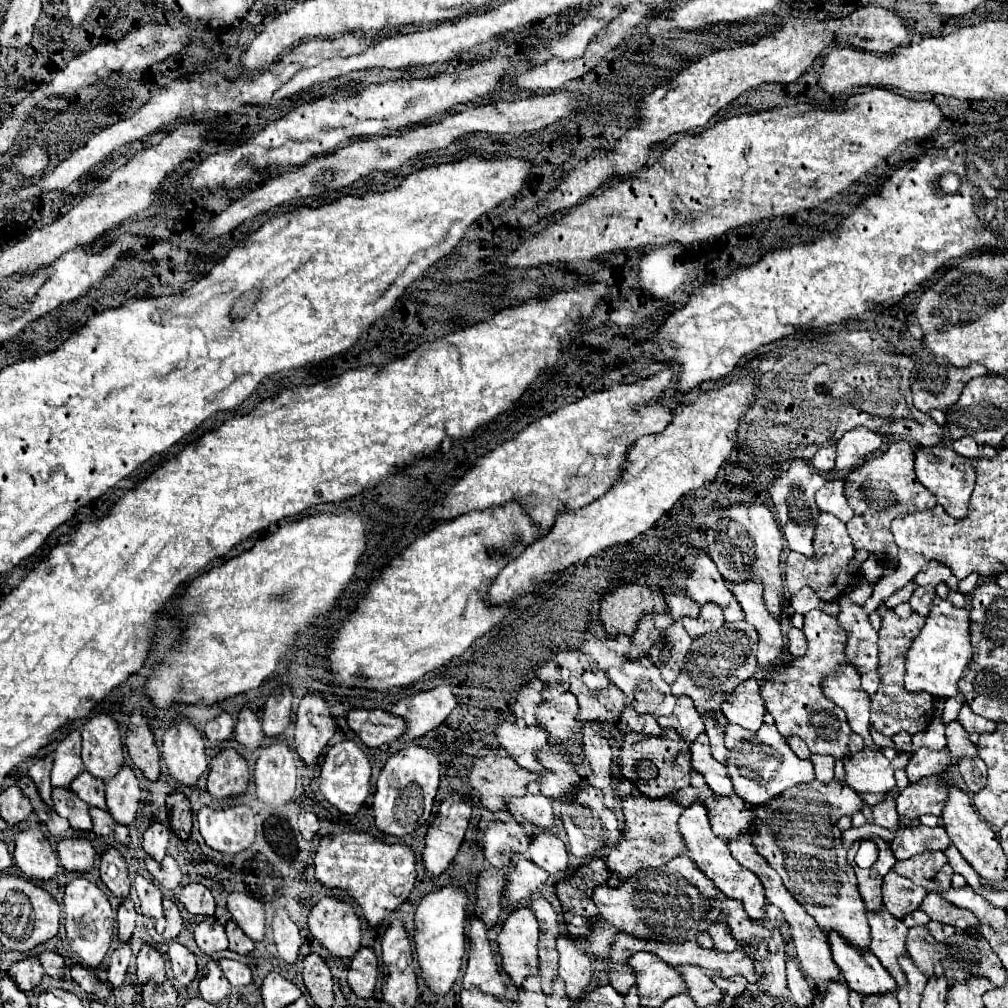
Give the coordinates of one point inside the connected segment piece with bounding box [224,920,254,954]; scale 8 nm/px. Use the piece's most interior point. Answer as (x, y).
(239, 942)

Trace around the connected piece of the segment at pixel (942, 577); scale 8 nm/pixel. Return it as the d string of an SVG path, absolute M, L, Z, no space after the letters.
M931 561L930 566L920 570L914 576L914 582L918 586L936 586L940 582L946 582L950 586L950 590L958 590L958 584L960 584L960 580L952 574L950 568L946 564L937 561Z

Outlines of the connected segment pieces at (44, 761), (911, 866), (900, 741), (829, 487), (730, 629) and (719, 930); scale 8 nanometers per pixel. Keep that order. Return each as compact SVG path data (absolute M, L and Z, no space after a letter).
M52 754L46 756L46 758L40 758L30 770L28 770L28 776L34 778L36 786L38 786L38 792L42 796L42 800L52 806L52 798L50 798L50 792L52 792L52 786L50 786L50 768L52 768Z
M930 852L930 854L918 854L908 860L898 860L892 870L900 876L910 878L914 884L922 884L928 890L940 892L936 886L930 884L930 880L934 878L934 866L946 866L946 864L948 858L944 852Z
M898 732L898 734L892 736L892 740L894 740L898 750L902 750L902 752L910 752L912 750L912 736L908 732Z
M830 480L826 482L816 496L816 504L822 512L830 512L838 516L842 522L848 522L854 518L854 510L850 508L846 494L844 494L844 482L842 480Z
M734 622L734 626L724 624L722 630L716 630L714 634L706 634L692 642L690 658L686 658L684 668L680 672L680 678L672 684L674 696L690 696L694 700L696 710L702 714L702 718L716 720L716 712L722 706L722 700L726 700L728 692L732 694L736 684L746 682L752 678L758 670L758 632L748 622Z
M716 922L716 924L712 924L712 926L708 928L708 932L710 932L712 940L714 940L714 946L712 946L714 950L734 952L734 950L742 948L742 946L738 944L738 940L732 936L732 930L730 930L730 926L728 926L726 922Z

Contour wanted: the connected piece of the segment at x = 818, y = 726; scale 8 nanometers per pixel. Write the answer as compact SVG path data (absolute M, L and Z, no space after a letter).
M812 610L804 616L804 634L808 638L808 652L804 658L794 658L786 664L786 670L772 672L766 676L766 682L760 686L762 700L766 710L774 716L778 732L782 736L800 736L814 754L830 754L836 760L842 760L848 750L848 738L852 734L846 712L830 702L822 692L822 682L826 676L836 674L842 666L852 666L846 656L848 634L838 624L834 616L828 616L820 610Z

